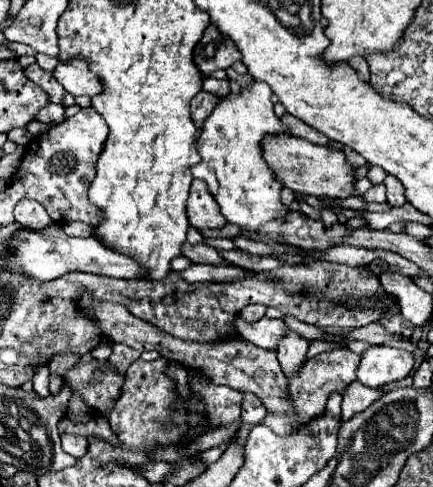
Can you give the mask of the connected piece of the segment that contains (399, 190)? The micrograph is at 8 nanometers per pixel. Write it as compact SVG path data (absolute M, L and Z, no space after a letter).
M388 175L386 179L384 179L384 185L386 185L386 189L388 189L388 203L390 205L394 205L394 207L398 207L398 205L404 205L406 203L406 197L404 197L404 185L394 177L394 175Z

